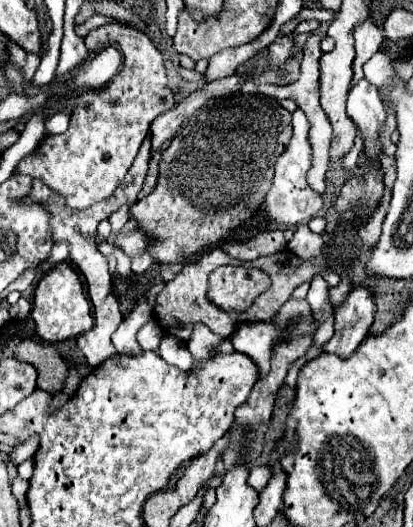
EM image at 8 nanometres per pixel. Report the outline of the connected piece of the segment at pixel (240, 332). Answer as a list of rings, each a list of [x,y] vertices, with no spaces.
[[[245,322],[235,330],[231,342],[237,352],[251,356],[259,366],[261,376],[265,376],[269,372],[269,358],[273,352],[273,344],[279,340],[281,334],[283,332],[277,324]]]

